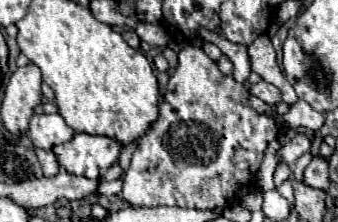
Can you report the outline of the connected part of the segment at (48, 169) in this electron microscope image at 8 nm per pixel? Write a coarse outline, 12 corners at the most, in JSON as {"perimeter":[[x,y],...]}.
{"perimeter":[[36,148],[44,176],[56,176],[60,166],[54,152]]}

